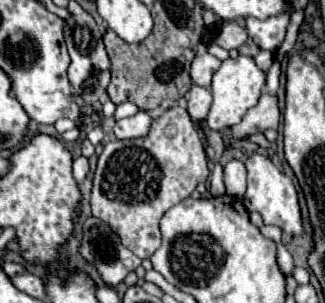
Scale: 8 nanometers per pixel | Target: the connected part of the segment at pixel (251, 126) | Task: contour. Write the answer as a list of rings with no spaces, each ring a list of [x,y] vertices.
[[[263,92],[263,96],[259,98],[259,104],[255,104],[255,108],[249,108],[247,114],[243,116],[243,120],[231,128],[231,130],[223,130],[223,140],[241,140],[247,134],[255,134],[255,132],[263,132],[267,128],[277,128],[279,122],[279,104],[277,104],[277,96],[271,96],[269,92]]]

